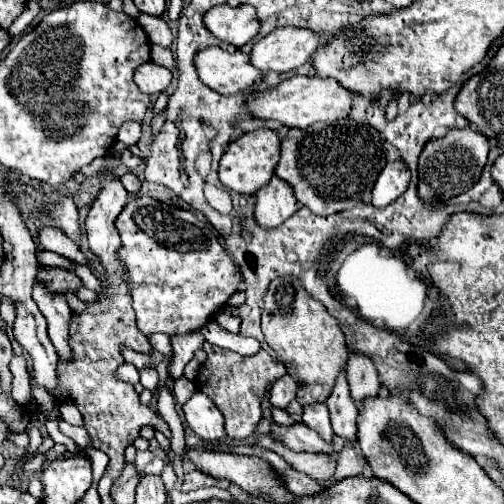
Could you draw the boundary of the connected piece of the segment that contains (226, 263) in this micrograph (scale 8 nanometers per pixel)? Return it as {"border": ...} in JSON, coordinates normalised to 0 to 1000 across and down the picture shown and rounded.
{"border":[[[278,389],[250,405],[230,437],[230,452],[242,476],[242,488],[234,492],[234,520],[242,520],[254,540],[262,607],[274,631],[274,655],[282,663],[298,667],[306,659],[325,659],[341,667],[397,655],[417,635],[417,627],[472,575],[480,548],[468,540],[464,520],[440,492],[433,460],[385,421],[353,417],[306,393]]]}

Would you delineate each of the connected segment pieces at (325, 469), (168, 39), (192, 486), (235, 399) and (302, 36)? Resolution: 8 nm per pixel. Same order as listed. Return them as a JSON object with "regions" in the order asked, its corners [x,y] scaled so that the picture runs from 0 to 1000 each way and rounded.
{"regions":[[[[520,865],[512,873],[512,881],[528,893],[540,893],[548,901],[556,901],[583,933],[595,933],[627,952],[655,952],[663,944],[663,929],[667,929],[667,913],[659,901],[643,901],[643,897],[579,897],[571,889],[563,889],[560,881],[552,881],[552,873],[536,869],[536,865]]],[[[278,28],[278,32],[274,32],[274,44],[282,48],[286,63],[290,63],[294,75],[302,79],[302,87],[337,95],[337,87],[341,87],[341,63],[337,63],[333,48],[329,48],[321,36],[294,32],[294,28]]],[[[377,933],[365,948],[365,960],[361,960],[361,976],[377,976],[377,972],[393,972],[393,968],[413,968],[413,964],[433,964],[440,972],[452,972],[456,956],[452,952],[429,952],[421,944],[409,944],[393,933]]],[[[421,683],[401,687],[413,702],[409,718],[397,726],[389,746],[389,770],[417,786],[417,794],[433,806],[448,833],[448,857],[456,869],[488,873],[508,857],[508,845],[520,829],[516,798],[544,754],[563,746],[567,730],[560,718],[540,714],[540,706],[516,694],[504,706],[472,706],[468,698],[448,698],[440,690],[425,690]]],[[[552,56],[504,87],[496,123],[520,143],[575,143],[619,115],[647,75],[603,56]]]]}

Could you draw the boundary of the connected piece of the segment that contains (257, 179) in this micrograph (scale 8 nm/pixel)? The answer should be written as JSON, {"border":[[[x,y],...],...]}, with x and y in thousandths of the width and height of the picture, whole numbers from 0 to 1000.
{"border":[[[512,254],[504,262],[484,266],[480,274],[456,282],[452,298],[444,302],[444,310],[437,317],[433,353],[452,377],[464,377],[464,381],[476,381],[476,385],[504,385],[524,365],[532,365],[536,353],[544,349],[552,310],[556,310],[556,274],[552,274],[552,266],[536,254]]]}

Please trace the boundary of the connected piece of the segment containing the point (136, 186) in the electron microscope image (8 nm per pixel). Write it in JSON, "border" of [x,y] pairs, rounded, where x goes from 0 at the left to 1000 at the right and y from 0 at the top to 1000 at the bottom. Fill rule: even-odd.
{"border":[[[254,341],[254,345],[246,345],[238,357],[242,357],[242,365],[246,365],[246,373],[254,377],[254,385],[258,385],[258,389],[270,389],[270,381],[274,381],[274,377],[278,377],[278,369],[282,369],[282,365],[278,365],[278,357],[274,357],[274,349],[266,349],[266,345],[258,345],[258,341]]]}

